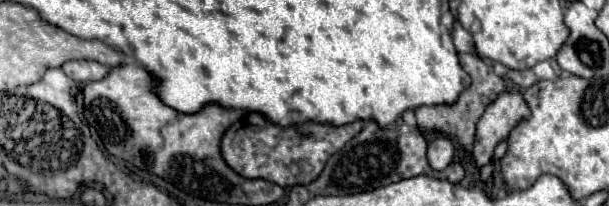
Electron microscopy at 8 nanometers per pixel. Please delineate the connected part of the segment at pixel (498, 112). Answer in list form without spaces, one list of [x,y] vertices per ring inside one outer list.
[[[519,90],[503,92],[495,102],[491,102],[477,122],[477,138],[473,148],[473,158],[477,168],[485,166],[499,142],[507,140],[511,130],[529,118],[529,106]]]

